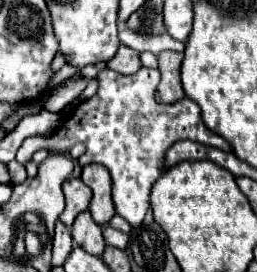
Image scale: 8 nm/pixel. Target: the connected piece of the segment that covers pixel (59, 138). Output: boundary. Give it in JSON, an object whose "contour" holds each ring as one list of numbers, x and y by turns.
{"contour":[[105,67,103,71,99,71,97,81,97,93,77,105,67,117,63,117,63,123,53,137,43,139,37,135,25,139,25,143,17,151,17,161,27,163,31,155,41,147,65,153,75,143,85,143,87,153,79,157,79,163,101,163,109,169,113,177,113,203,117,207,117,215,121,215,131,227,139,227,149,209,151,187,163,175,165,153,175,141,199,141,223,151,231,151,231,145,221,135,205,127,201,119,201,109,193,99,185,97,183,101,173,105,163,105,155,99,159,69,141,67,135,75,121,75]]}

